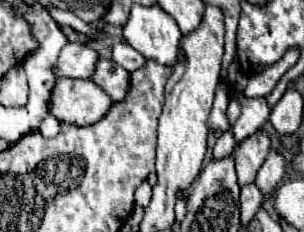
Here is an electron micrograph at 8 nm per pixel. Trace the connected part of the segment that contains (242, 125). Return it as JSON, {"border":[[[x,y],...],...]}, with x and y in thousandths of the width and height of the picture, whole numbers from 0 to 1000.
{"border":[[[799,422],[793,431],[793,500],[786,517],[766,534],[766,586],[780,621],[799,621],[799,603],[813,603],[826,578],[839,578],[878,517],[885,517],[885,457],[872,440],[872,422]]]}

